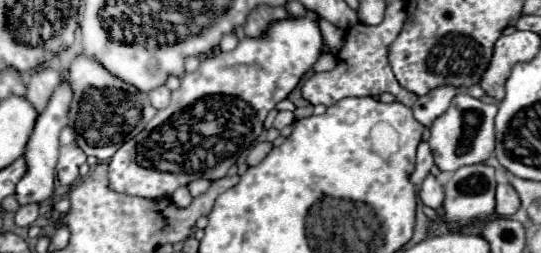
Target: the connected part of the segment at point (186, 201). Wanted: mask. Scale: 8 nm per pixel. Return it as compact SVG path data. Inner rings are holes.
M179 187L173 195L171 195L171 199L175 201L175 205L179 205L179 207L187 207L187 205L191 205L191 201L193 201L193 197L189 195L189 191L187 191L187 187Z

